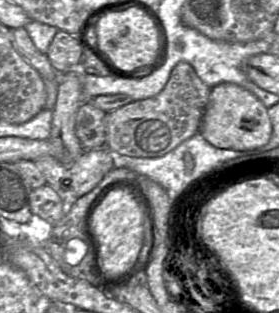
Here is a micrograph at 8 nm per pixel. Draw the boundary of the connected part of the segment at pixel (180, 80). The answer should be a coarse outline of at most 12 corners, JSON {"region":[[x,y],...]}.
{"region":[[178,63],[106,112],[112,154],[156,158],[200,131],[212,88]]}

